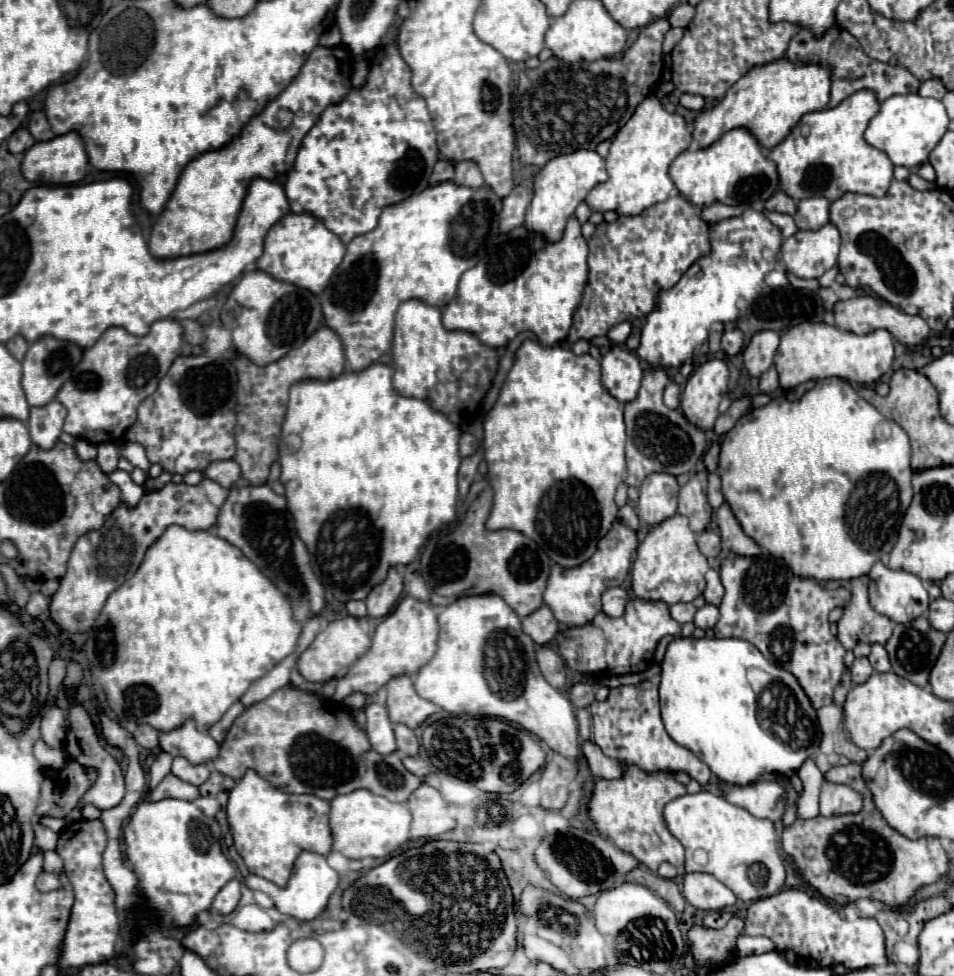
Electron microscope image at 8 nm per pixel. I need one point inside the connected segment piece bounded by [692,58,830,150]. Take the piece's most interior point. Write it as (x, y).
(769, 100)

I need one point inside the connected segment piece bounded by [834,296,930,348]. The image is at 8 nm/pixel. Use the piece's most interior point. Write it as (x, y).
(861, 315)

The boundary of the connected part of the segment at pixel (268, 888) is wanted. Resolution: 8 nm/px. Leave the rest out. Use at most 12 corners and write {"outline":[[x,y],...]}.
{"outline":[[302,852],[286,888],[250,874],[276,908],[300,922],[322,916],[338,888],[324,856]]}

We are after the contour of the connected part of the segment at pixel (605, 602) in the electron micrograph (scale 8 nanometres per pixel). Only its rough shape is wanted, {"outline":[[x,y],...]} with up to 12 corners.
{"outline":[[608,588],[602,594],[602,610],[622,616],[628,602],[624,588]]}

